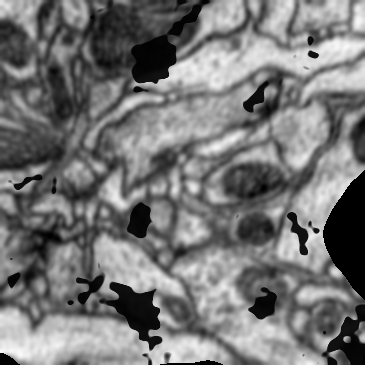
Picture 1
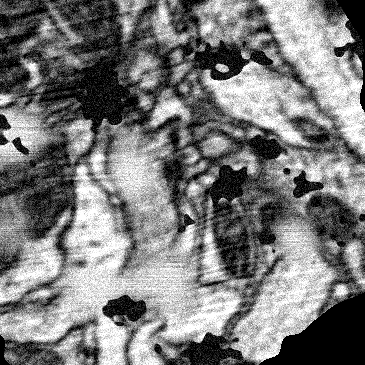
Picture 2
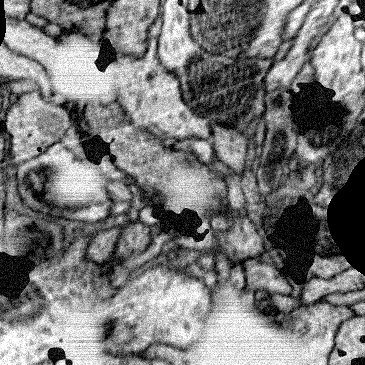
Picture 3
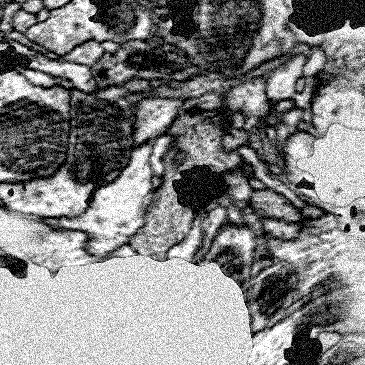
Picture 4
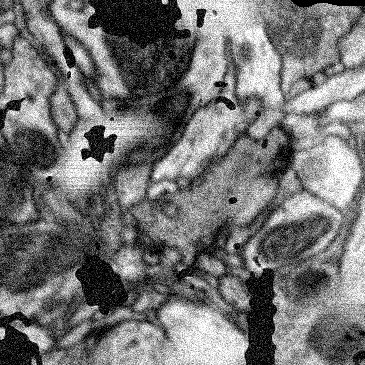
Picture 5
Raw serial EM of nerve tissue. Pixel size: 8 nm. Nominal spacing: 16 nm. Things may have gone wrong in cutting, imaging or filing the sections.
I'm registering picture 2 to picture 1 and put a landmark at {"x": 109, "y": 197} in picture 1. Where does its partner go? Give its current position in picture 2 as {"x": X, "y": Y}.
{"x": 172, "y": 100}

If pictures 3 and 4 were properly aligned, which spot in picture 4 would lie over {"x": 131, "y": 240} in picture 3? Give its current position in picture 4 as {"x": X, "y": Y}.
{"x": 274, "y": 205}

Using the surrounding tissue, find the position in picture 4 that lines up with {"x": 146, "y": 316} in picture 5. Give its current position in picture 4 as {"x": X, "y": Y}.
{"x": 306, "y": 122}

